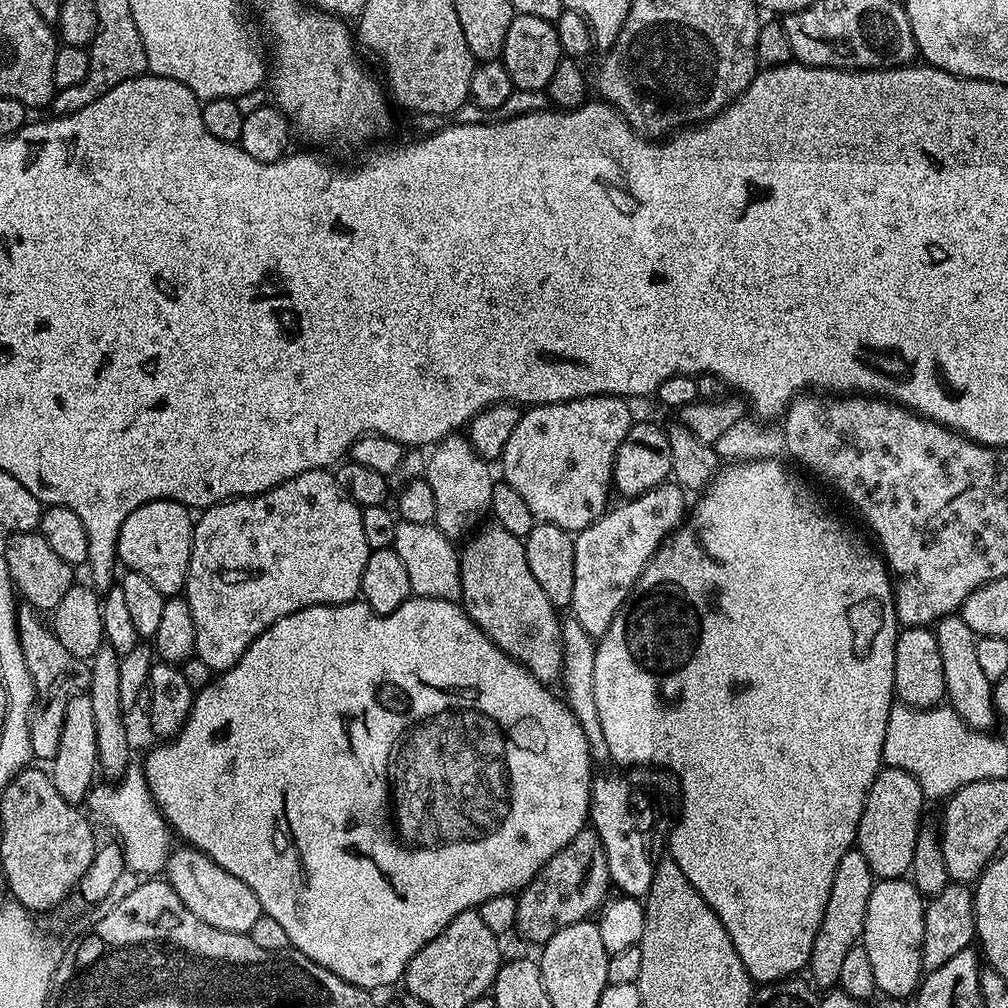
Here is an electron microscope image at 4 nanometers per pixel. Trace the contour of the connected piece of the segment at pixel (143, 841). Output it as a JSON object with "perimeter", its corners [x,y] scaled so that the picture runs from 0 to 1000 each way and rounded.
{"perimeter":[[[126,765],[123,773],[112,777],[115,778],[112,782],[96,777],[87,787],[85,798],[115,824],[114,832],[123,845],[126,864],[140,865],[140,870],[151,871],[164,864],[167,846],[173,837],[173,829],[166,813],[151,795],[149,784],[143,777],[142,765],[131,765]]]}

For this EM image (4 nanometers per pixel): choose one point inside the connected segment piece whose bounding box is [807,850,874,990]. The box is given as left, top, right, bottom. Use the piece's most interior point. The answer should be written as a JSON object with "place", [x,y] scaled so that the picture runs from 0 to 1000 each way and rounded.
{"place":[835,921]}

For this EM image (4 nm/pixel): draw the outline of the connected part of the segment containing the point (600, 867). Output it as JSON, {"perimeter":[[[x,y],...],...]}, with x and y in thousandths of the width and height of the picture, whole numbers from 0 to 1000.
{"perimeter":[[[581,819],[515,886],[511,924],[531,938],[539,938],[554,923],[584,912],[600,896],[603,881],[603,856],[597,831],[586,819]]]}

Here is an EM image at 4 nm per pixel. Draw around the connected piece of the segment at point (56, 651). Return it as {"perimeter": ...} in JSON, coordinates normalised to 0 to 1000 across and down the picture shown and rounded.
{"perimeter":[[[21,598],[16,604],[16,620],[22,637],[22,649],[26,649],[26,665],[34,673],[36,691],[30,708],[30,740],[32,749],[37,755],[50,756],[58,744],[60,721],[65,708],[65,700],[71,690],[86,688],[91,668],[84,656],[73,653],[65,641],[58,637],[39,606],[31,599]]]}

